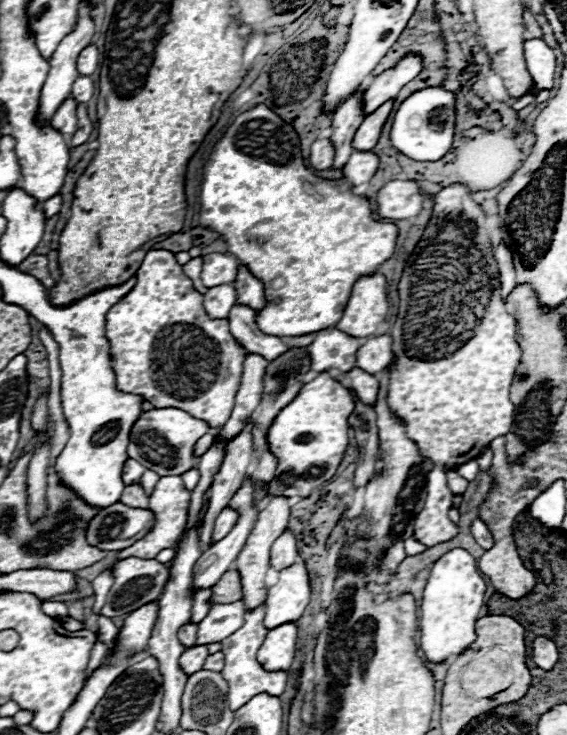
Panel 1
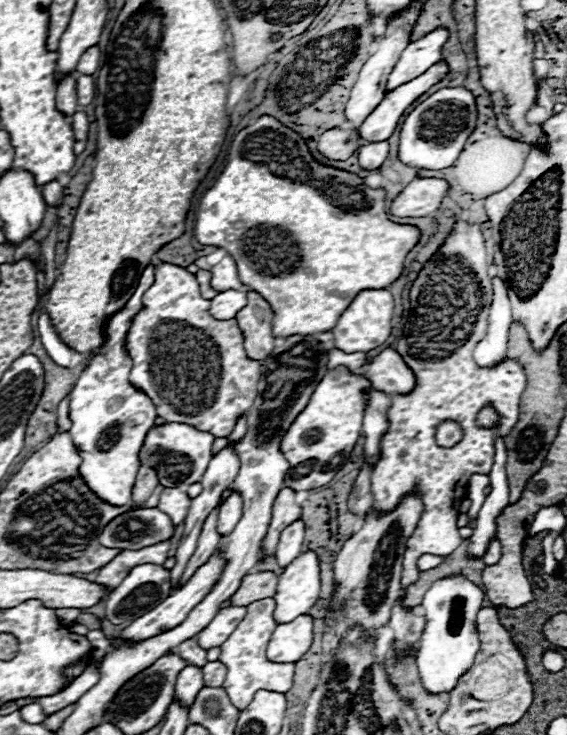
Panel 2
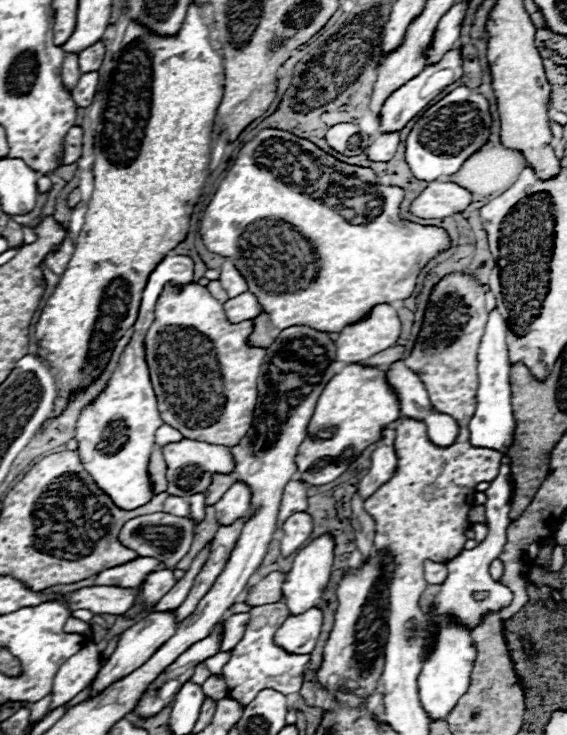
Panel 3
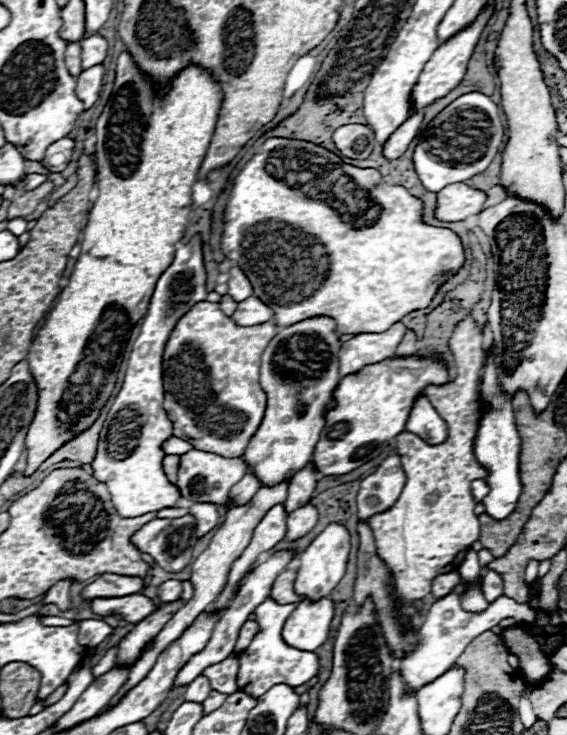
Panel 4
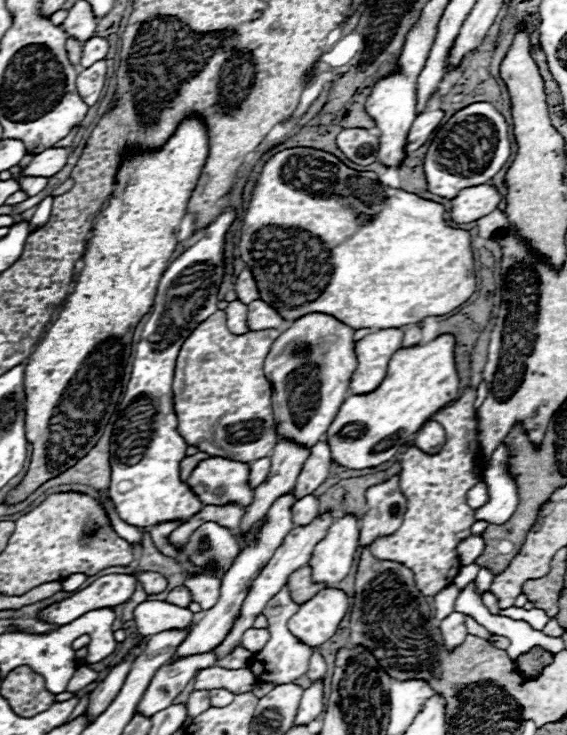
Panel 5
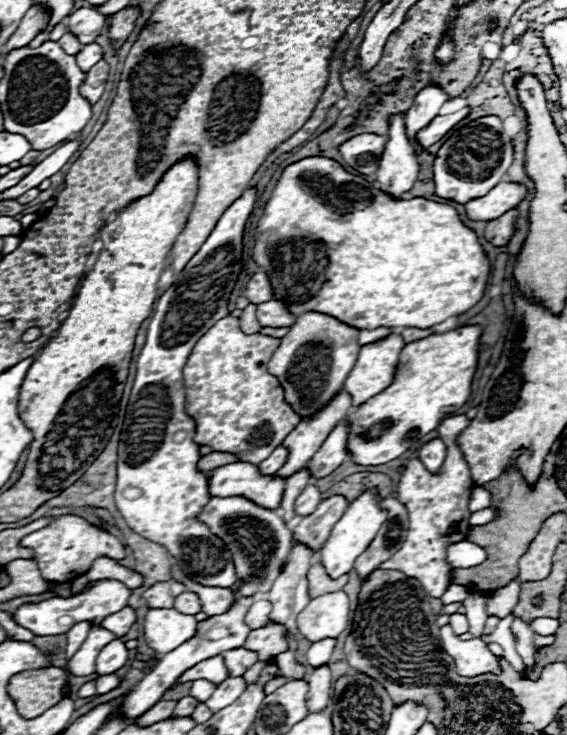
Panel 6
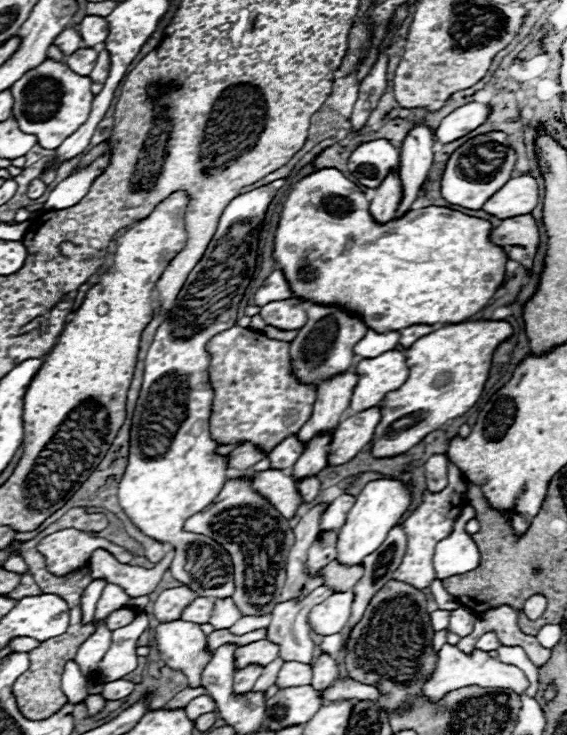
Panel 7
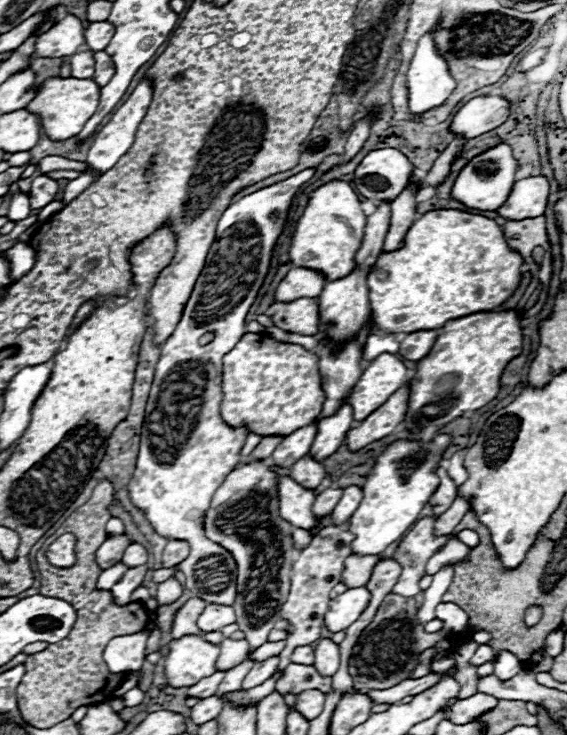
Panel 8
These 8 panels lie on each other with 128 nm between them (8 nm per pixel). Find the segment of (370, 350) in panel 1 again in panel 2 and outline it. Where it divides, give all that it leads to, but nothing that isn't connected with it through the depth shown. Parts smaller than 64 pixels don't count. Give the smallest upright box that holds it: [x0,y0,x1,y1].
[366,348,416,396]

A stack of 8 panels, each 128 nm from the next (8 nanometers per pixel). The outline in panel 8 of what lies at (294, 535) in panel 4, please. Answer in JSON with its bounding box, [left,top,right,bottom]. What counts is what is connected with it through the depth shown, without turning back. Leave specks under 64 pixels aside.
[288,454,326,490]

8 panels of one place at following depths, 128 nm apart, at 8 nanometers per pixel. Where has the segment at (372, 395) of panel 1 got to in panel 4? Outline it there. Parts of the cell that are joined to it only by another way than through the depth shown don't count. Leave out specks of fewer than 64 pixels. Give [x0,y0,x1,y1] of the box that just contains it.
[356,456,406,522]

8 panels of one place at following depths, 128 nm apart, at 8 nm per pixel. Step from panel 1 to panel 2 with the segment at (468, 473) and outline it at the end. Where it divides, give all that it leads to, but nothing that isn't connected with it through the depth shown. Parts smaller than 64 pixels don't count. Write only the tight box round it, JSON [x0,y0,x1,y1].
[467,474,490,520]

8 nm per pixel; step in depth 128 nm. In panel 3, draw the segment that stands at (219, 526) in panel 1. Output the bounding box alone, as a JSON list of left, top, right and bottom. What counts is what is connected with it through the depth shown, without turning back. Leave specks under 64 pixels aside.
[214,482,252,524]

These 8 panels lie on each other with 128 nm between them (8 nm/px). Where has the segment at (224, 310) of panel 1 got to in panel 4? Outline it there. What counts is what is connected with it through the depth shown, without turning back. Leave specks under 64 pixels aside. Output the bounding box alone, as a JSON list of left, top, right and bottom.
[232,296,274,326]

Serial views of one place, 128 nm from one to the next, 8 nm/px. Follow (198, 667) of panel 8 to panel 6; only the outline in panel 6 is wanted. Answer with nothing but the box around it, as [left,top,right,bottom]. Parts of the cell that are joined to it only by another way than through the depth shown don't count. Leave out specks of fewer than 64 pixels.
[144,610,216,702]

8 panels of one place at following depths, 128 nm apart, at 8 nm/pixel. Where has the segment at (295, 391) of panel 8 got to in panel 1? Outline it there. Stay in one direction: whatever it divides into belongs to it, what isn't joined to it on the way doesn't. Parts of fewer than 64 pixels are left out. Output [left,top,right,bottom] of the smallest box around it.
[106,250,246,432]

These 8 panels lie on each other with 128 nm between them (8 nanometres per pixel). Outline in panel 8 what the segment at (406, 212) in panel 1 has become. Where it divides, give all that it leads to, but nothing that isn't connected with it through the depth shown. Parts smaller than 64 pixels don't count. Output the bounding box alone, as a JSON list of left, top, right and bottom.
[496,176,550,220]

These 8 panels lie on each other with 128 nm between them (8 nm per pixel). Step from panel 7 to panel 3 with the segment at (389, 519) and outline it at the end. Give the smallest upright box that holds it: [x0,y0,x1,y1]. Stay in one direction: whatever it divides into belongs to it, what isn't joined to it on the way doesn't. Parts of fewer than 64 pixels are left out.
[282,534,334,614]

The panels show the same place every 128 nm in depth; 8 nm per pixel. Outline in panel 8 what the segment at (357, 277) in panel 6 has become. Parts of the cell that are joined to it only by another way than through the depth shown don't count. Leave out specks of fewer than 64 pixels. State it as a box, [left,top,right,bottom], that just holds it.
[290,180,524,334]

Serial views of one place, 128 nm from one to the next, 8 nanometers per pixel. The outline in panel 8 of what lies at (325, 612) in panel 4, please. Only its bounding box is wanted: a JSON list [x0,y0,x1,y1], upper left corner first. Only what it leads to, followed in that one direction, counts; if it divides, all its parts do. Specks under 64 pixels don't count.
[324,586,370,632]

